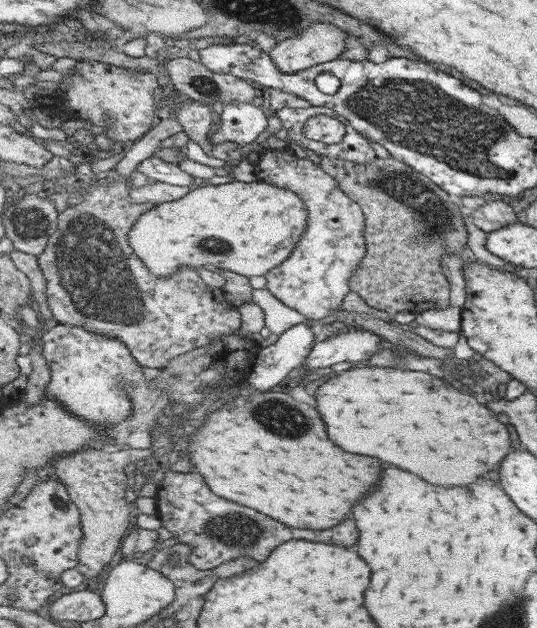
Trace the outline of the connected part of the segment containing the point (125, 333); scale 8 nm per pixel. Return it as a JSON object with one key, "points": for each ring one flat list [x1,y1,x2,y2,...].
{"points":[[108,178,94,180,90,186,75,192,82,196,82,202,68,207,59,215,59,229,39,257,39,266,48,280,46,293,55,323,82,326,90,332,122,340,141,366,156,370,167,366,171,359,212,344,218,336,231,335,242,326,241,311,228,301,224,290,206,284,196,270,180,267,174,277,156,277,134,254,128,244,128,232,142,214,158,204,134,204,130,200,131,183,110,182]]}

